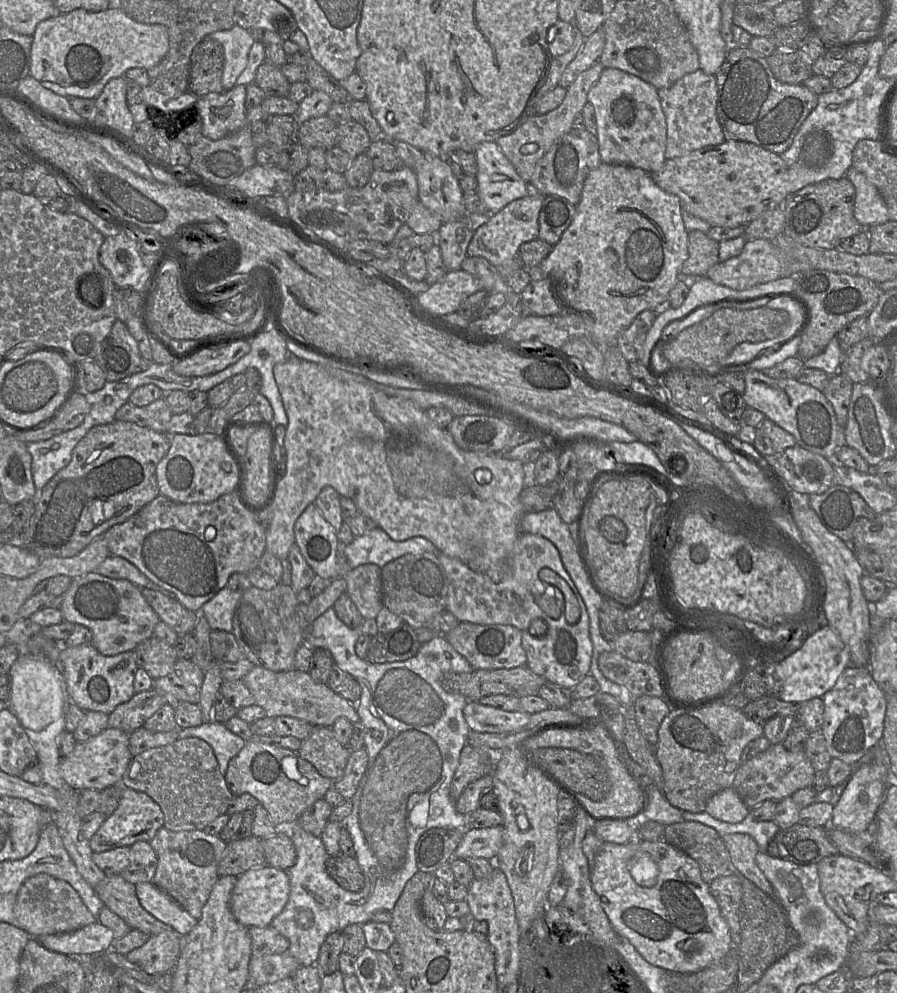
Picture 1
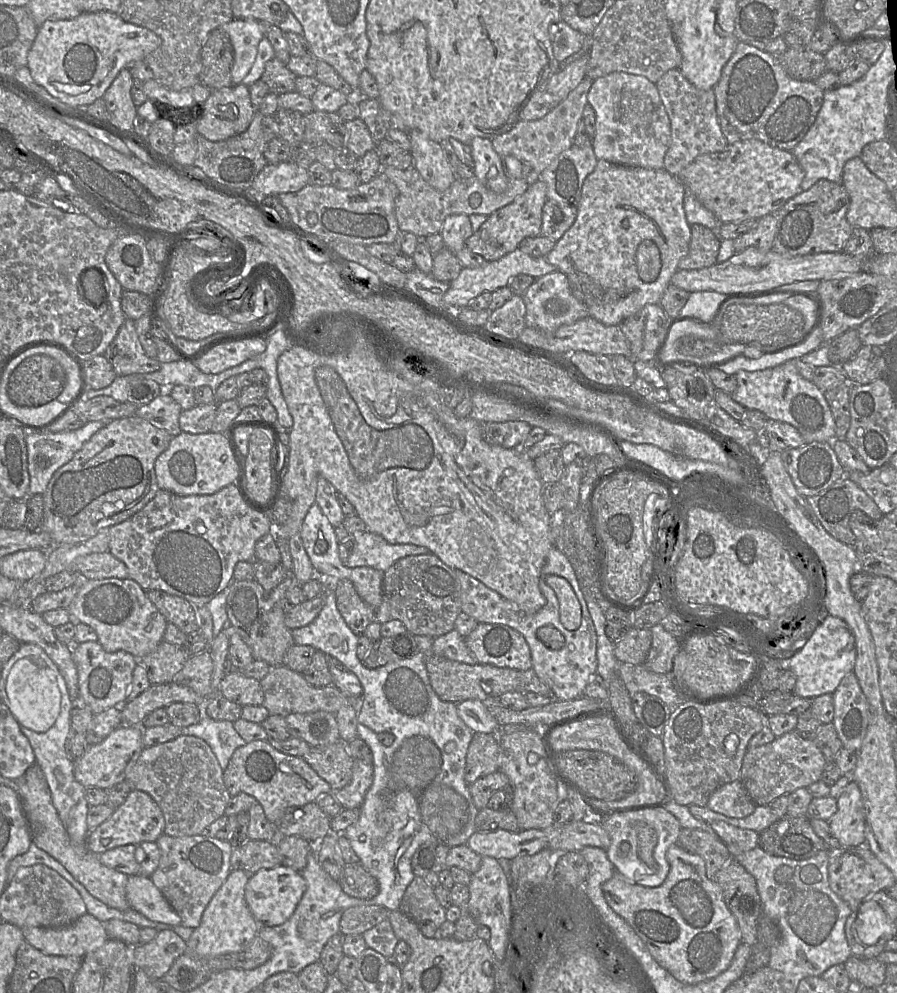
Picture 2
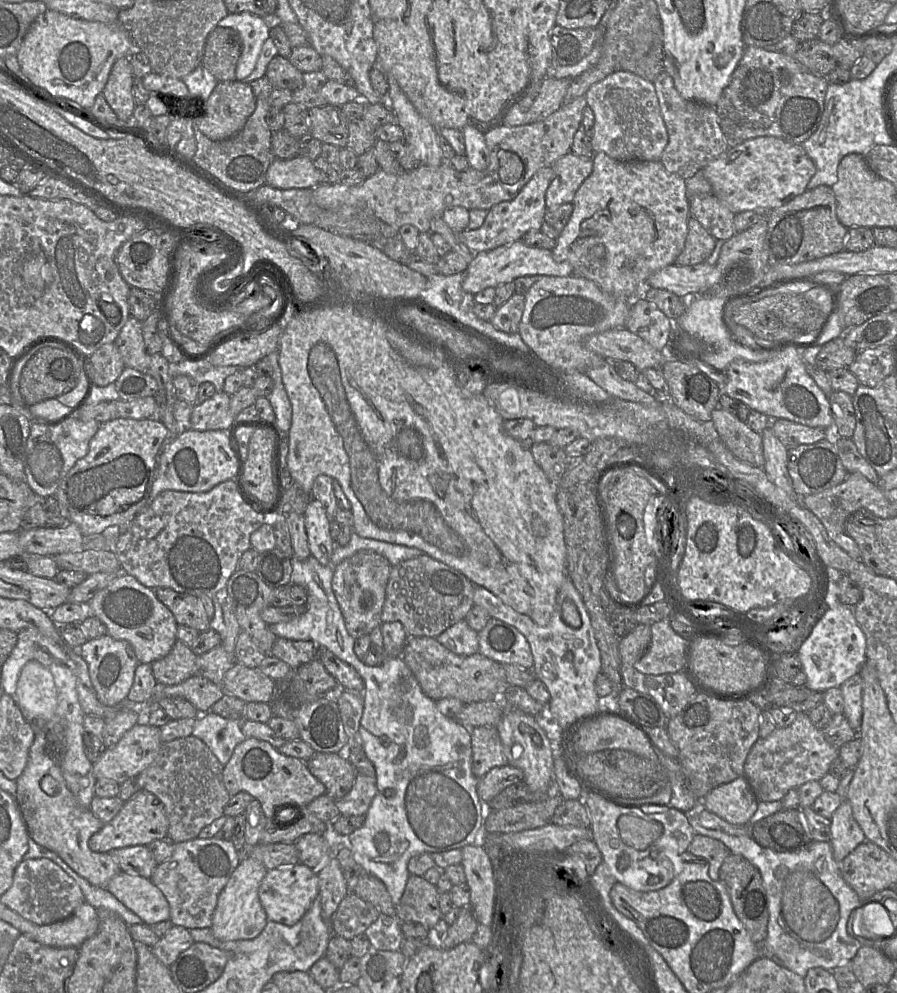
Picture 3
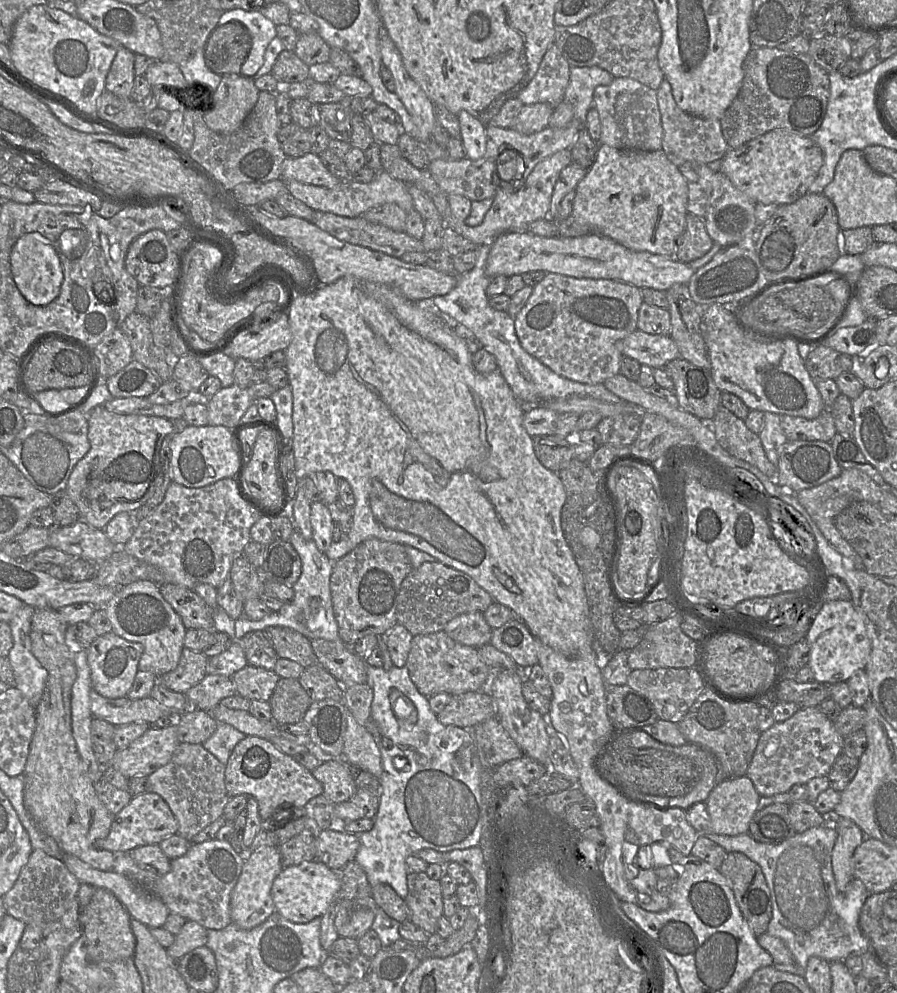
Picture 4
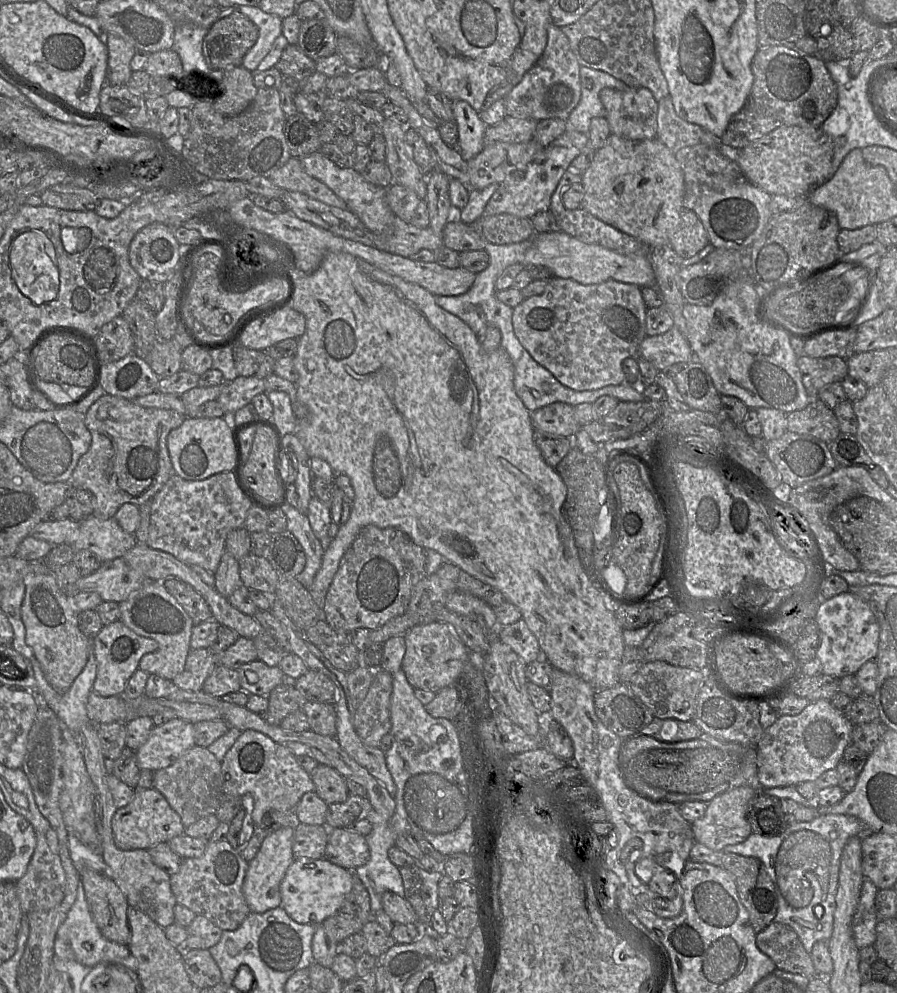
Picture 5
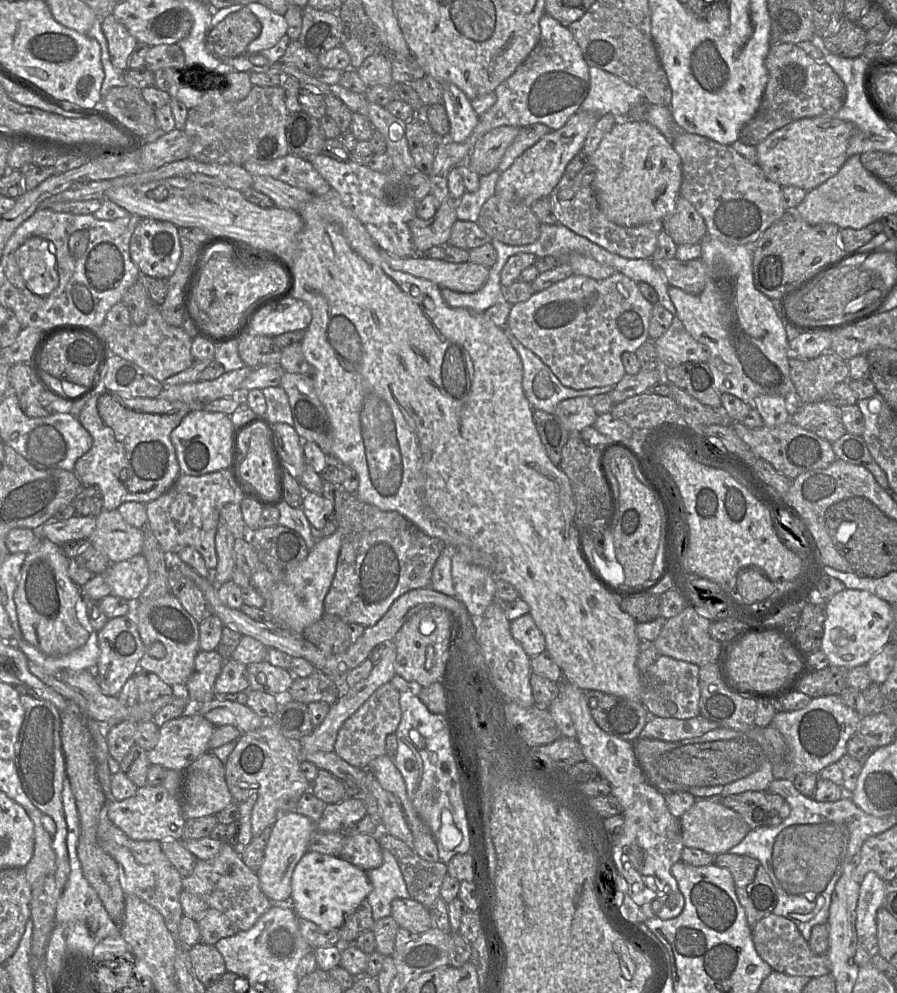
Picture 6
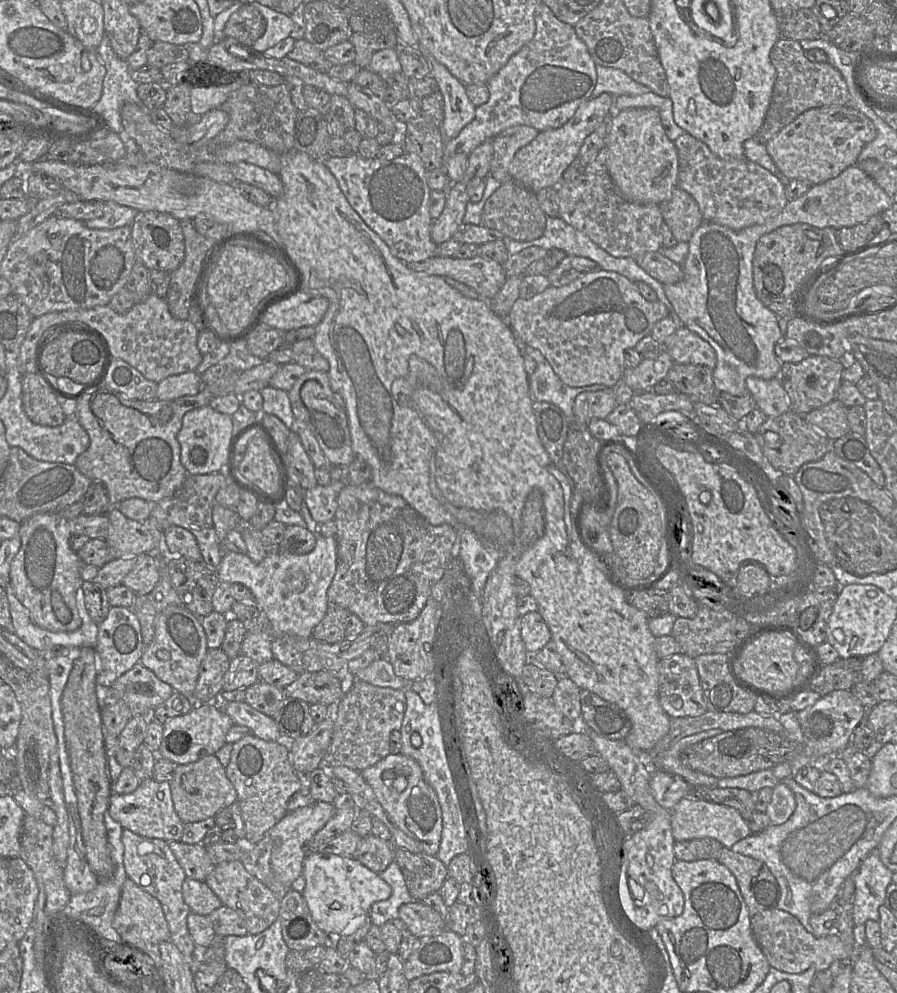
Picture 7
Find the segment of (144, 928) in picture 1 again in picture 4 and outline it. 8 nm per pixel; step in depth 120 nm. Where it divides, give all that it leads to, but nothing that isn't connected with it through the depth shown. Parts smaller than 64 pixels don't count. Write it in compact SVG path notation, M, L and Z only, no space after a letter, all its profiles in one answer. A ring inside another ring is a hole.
M35 609L31 619L31 652L47 670L48 678L43 696L36 706L36 728L23 774L24 806L34 823L52 837L64 853L71 854L95 869L113 870L115 854L96 848L96 841L106 838L110 832L114 815L97 796L95 782L81 759L72 734L71 692L77 678L74 655L67 645L66 632L69 625L58 610Z

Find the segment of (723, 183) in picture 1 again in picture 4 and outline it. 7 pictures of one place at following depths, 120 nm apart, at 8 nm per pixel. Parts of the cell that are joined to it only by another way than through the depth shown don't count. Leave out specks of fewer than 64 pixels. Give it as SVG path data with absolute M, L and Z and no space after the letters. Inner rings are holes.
M774 129L737 149L728 149L720 172L755 204L792 204L805 195L818 176L824 156L810 136L788 129Z

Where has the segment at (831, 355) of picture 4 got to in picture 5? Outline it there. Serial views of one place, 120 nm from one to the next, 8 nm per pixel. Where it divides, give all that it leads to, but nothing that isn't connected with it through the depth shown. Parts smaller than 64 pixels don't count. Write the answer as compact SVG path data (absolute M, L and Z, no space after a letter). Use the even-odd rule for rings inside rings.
M804 355L798 357L797 365L801 372L802 383L810 397L810 402L813 399L817 399L818 392L825 385L833 382L841 382L848 375L847 359L838 356L813 358Z

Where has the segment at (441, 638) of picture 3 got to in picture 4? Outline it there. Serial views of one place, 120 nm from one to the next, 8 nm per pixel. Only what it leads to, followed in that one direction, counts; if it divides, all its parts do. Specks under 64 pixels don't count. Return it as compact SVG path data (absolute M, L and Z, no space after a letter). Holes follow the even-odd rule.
M482 612L458 615L446 624L444 631L456 642L475 648L490 643L492 635Z

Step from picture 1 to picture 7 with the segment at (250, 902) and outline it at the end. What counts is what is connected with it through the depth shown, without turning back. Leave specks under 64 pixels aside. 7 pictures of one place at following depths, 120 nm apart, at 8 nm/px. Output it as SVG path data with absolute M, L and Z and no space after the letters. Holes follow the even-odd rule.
M309 852L303 861L299 885L302 895L316 925L331 938L349 936L355 933L370 918L370 909L375 902L386 900L392 893L391 887L379 876L359 861L327 852Z

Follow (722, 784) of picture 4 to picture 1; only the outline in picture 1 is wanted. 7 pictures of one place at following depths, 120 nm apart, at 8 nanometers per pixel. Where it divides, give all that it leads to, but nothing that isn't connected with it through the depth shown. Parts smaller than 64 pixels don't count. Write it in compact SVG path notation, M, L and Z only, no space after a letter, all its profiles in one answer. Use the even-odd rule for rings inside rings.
M733 787L714 794L708 801L705 811L715 819L727 823L738 823L750 812Z

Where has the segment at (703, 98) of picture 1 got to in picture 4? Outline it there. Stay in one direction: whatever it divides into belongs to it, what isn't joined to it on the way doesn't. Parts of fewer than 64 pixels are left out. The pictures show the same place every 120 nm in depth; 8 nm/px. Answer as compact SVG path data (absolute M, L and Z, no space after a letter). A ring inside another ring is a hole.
M666 78L657 89L657 101L663 127L662 150L673 164L677 167L685 162L708 164L724 157L729 147L723 137L720 120L698 117L681 110Z

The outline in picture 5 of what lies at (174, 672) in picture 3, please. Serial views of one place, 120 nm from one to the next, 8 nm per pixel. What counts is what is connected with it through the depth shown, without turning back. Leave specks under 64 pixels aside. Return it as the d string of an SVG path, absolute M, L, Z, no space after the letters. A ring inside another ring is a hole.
M191 649L184 670L171 681L180 690L202 691L204 682L217 666L217 655L210 649Z

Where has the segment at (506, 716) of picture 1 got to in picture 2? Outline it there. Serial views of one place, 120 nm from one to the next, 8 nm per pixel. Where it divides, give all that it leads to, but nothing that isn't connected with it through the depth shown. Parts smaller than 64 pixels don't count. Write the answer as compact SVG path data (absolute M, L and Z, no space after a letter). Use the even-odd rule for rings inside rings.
M464 700L458 704L457 714L475 733L498 734L499 724L480 700Z

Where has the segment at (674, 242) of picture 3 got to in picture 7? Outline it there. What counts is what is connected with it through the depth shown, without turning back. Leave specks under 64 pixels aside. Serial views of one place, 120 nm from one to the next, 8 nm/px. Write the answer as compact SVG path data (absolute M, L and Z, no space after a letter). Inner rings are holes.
M628 108L611 113L611 123L605 138L608 149L607 169L619 195L628 202L660 205L669 198L677 186L678 152L663 128L658 110L654 108Z

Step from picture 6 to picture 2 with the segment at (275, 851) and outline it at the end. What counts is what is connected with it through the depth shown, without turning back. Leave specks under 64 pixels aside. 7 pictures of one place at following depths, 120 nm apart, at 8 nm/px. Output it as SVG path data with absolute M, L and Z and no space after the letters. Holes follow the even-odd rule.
M231 870L205 908L200 925L187 941L186 953L214 957L244 951L252 943L260 930L245 900L245 886L252 874L243 870Z

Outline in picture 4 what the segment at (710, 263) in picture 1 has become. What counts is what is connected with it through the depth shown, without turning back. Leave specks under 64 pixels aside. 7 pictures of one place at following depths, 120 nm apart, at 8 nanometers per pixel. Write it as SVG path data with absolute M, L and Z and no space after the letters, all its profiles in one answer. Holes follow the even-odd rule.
M687 213L686 227L677 240L674 258L689 263L704 256L712 248L713 243L701 219L692 213Z

